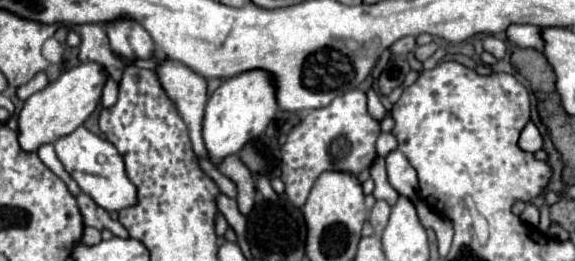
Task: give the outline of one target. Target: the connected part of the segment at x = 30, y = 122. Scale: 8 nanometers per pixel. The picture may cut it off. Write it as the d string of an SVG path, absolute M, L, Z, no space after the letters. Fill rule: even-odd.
M85 62L75 68L65 70L55 82L47 84L43 90L35 92L25 102L25 106L21 108L19 118L17 118L17 128L19 128L17 140L19 140L21 150L37 152L43 144L53 144L59 138L77 130L89 118L89 114L95 110L97 100L101 98L101 88L103 88L105 80L107 80L107 76L101 72L101 64Z

